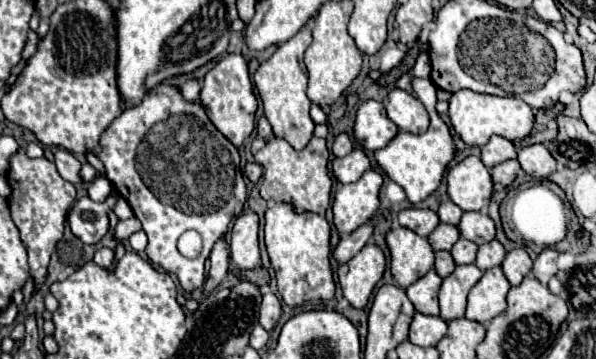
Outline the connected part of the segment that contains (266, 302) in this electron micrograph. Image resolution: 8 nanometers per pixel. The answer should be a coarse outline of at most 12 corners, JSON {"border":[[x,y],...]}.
{"border":[[266,292],[260,326],[270,332],[280,320],[280,300]]}

